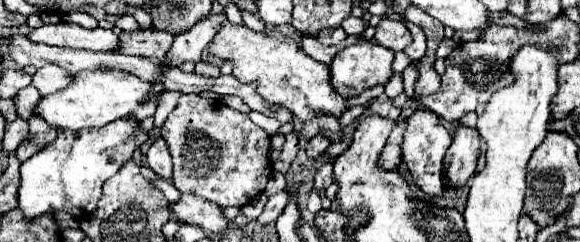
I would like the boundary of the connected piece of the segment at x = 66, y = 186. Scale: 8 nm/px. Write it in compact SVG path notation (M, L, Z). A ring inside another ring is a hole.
M119 118L119 122L111 122L111 126L103 126L99 130L59 132L51 144L21 164L19 208L25 218L31 220L39 214L55 210L73 214L73 208L91 214L101 198L103 182L111 178L127 160L131 160L135 148L139 148L145 138L147 132L139 126L139 122L135 122L135 118Z

